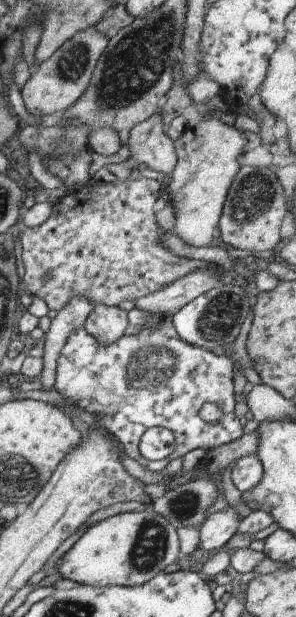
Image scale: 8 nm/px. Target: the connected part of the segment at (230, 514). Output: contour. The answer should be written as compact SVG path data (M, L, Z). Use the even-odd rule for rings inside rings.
M227 505L224 509L215 511L198 528L198 546L196 549L220 549L235 534L238 521L239 514L235 506Z

